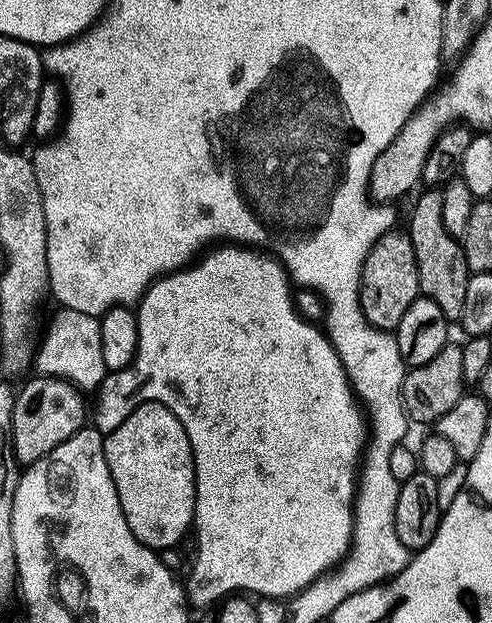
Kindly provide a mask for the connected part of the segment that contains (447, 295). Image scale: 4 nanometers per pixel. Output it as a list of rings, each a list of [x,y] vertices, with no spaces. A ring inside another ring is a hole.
[[[425,191],[417,201],[413,209],[413,229],[411,236],[413,246],[417,252],[419,263],[419,275],[421,276],[421,291],[424,296],[430,297],[449,317],[450,322],[460,322],[463,315],[463,307],[467,303],[467,289],[469,287],[469,263],[465,254],[465,246],[458,238],[447,231],[447,223],[444,222],[443,203],[444,192]]]

